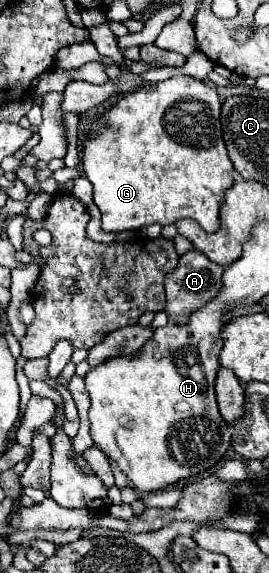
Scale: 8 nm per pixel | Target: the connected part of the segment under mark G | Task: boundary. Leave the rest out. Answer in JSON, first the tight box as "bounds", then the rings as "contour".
{"bounds":[81,75,235,233],"contour":[[[191,75],[171,77],[171,79],[155,83],[155,85],[141,85],[137,91],[125,93],[111,109],[107,109],[103,113],[103,117],[99,119],[99,129],[87,133],[87,137],[83,141],[83,157],[81,157],[85,177],[93,185],[93,201],[95,201],[95,205],[99,207],[99,211],[103,215],[103,231],[127,231],[127,229],[147,227],[151,223],[171,225],[171,223],[175,223],[177,219],[183,219],[183,217],[195,219],[209,233],[213,233],[213,231],[219,229],[219,205],[223,201],[225,191],[235,181],[235,177],[233,177],[233,165],[229,161],[229,155],[227,155],[227,149],[225,149],[225,143],[223,143],[223,137],[221,137],[219,113],[221,113],[221,101],[219,101],[217,91],[213,87],[205,85],[203,81],[191,77]]]}

